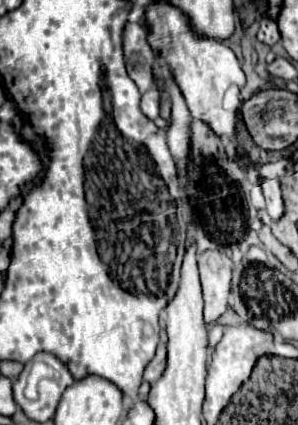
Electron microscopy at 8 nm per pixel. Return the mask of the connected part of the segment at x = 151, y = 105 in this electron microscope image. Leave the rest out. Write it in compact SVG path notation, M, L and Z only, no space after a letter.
M151 88L149 92L143 94L143 98L141 98L141 110L151 120L155 120L159 116L159 90L157 88Z

